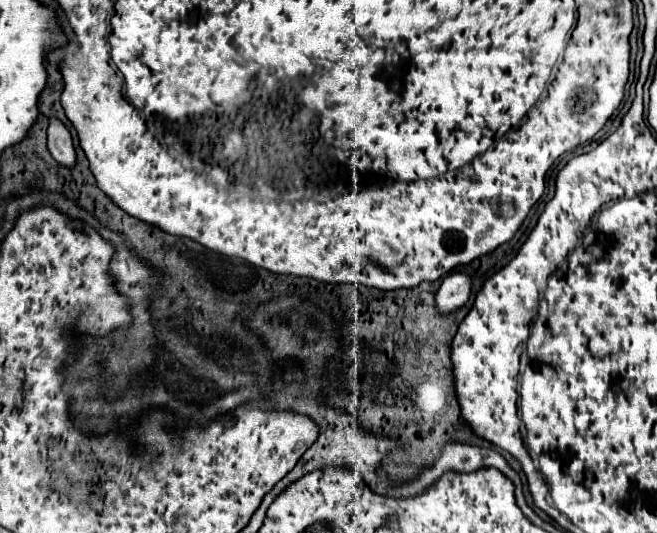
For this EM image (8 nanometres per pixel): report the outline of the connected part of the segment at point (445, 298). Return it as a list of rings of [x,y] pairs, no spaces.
[[[453,271],[443,279],[441,289],[437,291],[437,307],[441,313],[455,311],[457,307],[465,305],[471,295],[471,275],[463,271]]]

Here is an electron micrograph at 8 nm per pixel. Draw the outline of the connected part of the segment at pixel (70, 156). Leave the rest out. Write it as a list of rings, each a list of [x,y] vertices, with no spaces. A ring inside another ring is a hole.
[[[49,117],[49,129],[47,129],[47,147],[49,153],[53,155],[53,159],[61,165],[75,165],[75,151],[73,151],[73,139],[71,133],[67,131],[67,127],[57,119],[57,117]]]

